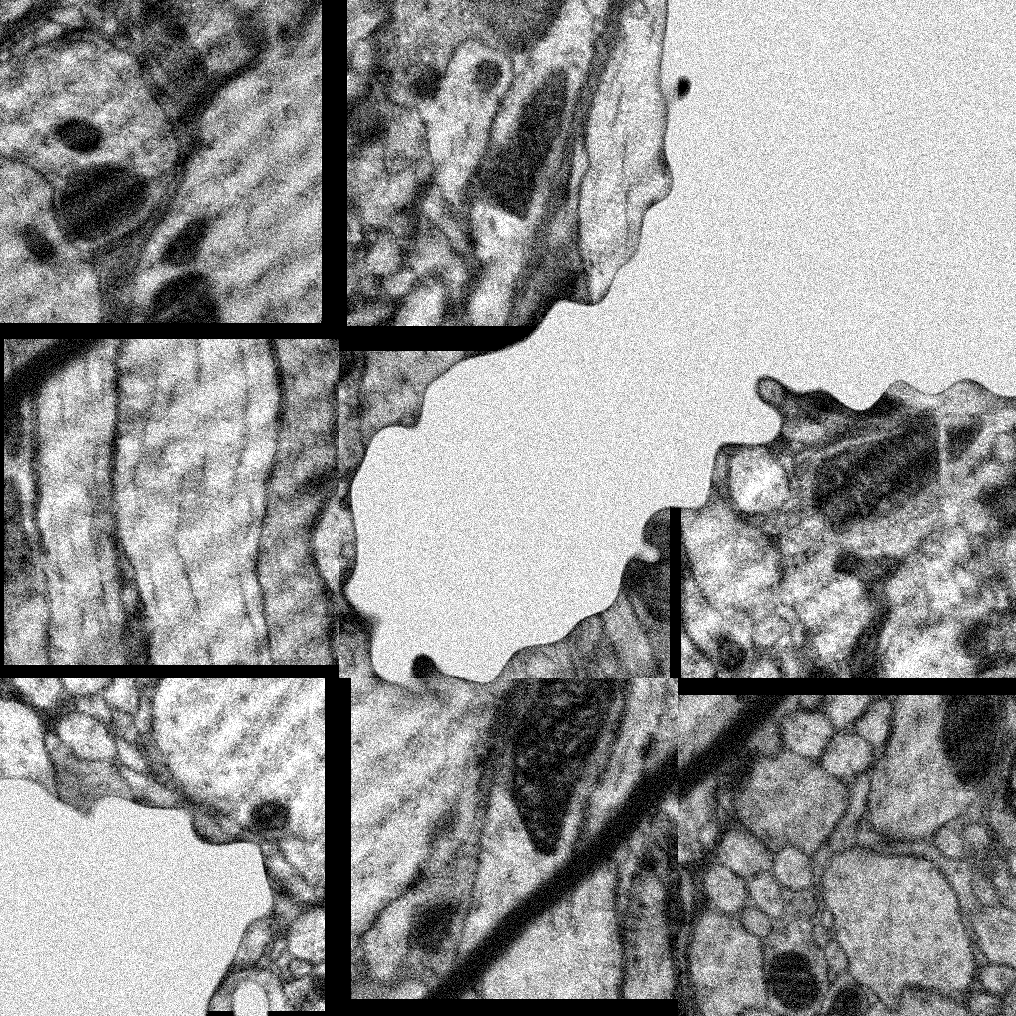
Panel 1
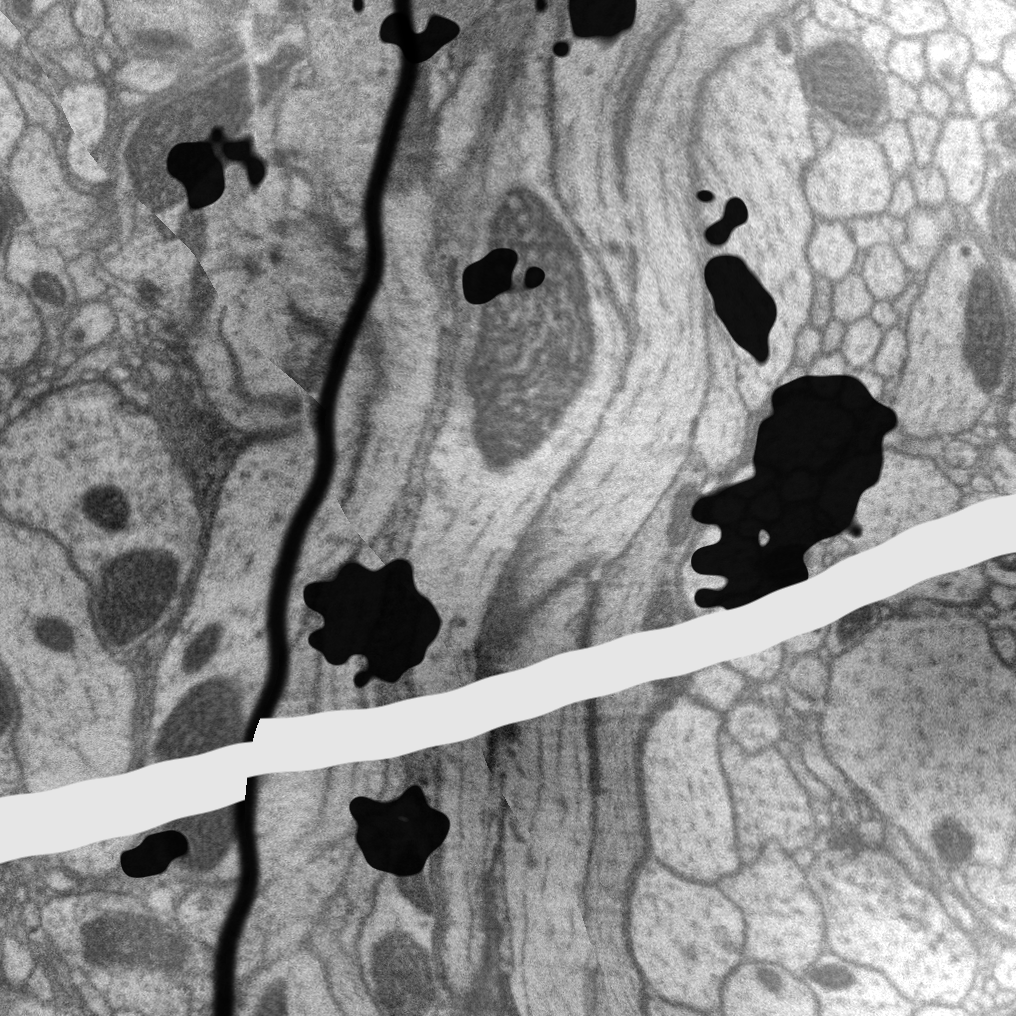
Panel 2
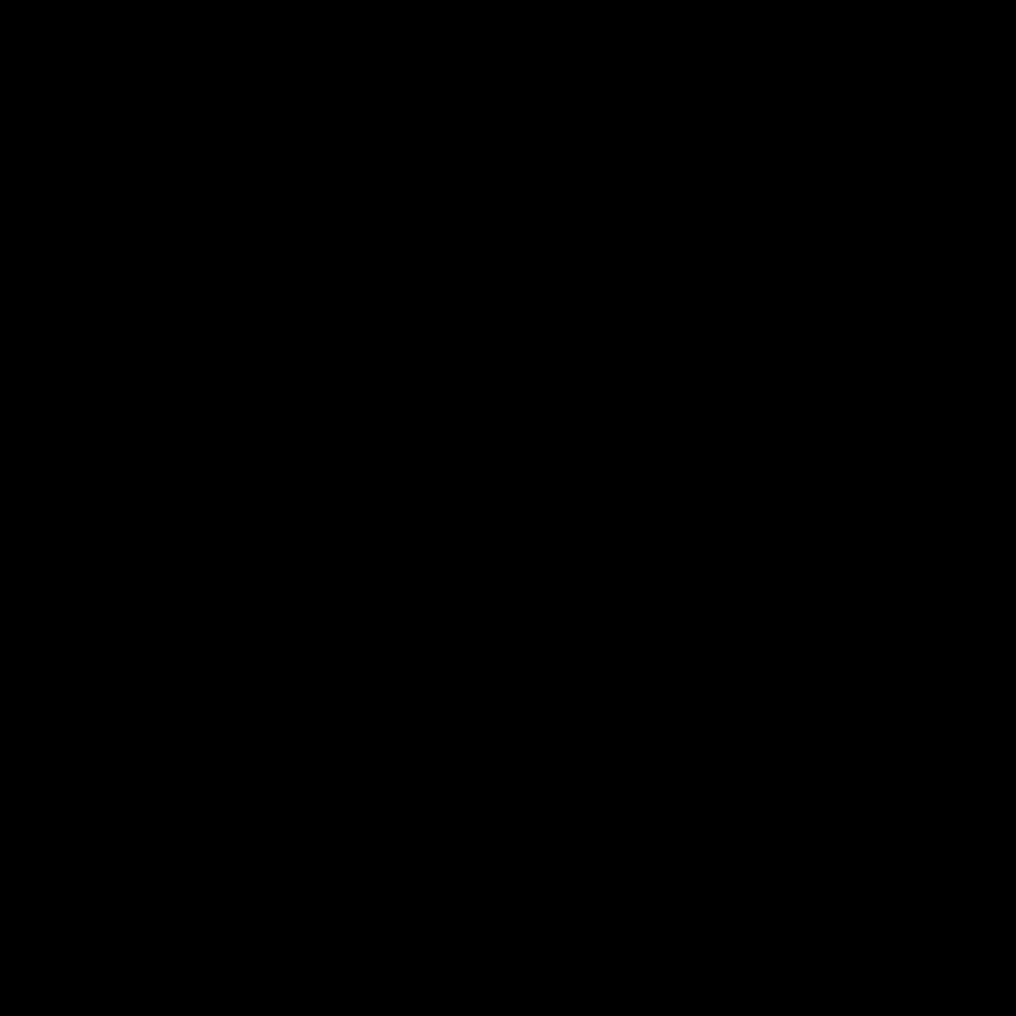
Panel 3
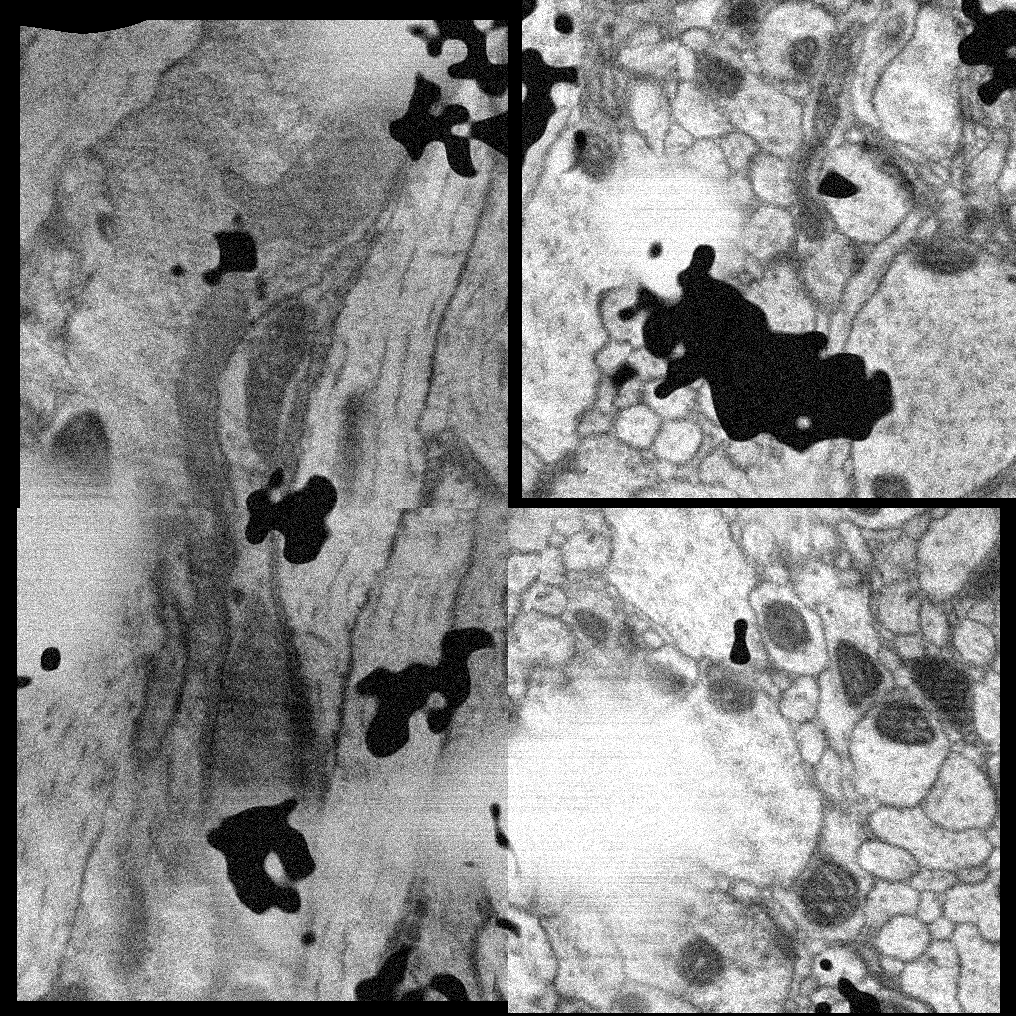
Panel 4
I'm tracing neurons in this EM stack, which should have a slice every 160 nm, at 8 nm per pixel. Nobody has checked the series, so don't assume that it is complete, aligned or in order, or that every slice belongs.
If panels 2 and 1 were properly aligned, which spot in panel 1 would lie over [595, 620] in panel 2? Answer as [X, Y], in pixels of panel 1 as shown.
[613, 973]

